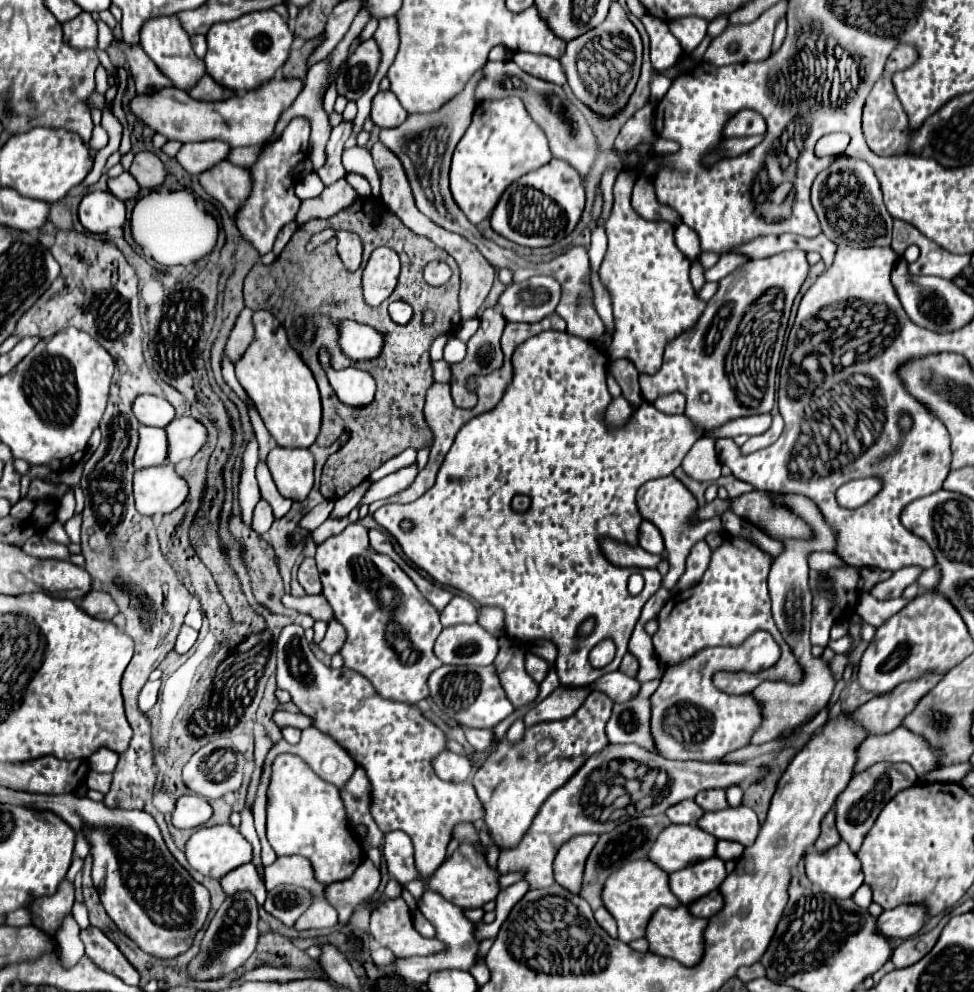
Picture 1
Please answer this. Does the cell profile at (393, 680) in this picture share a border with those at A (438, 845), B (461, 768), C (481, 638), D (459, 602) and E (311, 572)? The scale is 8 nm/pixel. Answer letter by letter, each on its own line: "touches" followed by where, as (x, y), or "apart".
A: touches (374, 688)
B: apart
C: touches (433, 647)
D: touches (440, 620)
E: touches (318, 573)

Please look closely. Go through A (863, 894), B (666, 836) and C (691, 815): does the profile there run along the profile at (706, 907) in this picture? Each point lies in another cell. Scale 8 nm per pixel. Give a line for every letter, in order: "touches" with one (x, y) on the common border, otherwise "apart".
A: apart
B: apart
C: apart

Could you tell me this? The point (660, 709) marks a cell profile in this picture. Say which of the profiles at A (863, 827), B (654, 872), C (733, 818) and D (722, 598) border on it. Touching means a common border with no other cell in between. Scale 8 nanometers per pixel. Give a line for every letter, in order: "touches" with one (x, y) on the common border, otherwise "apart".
A: apart
B: apart
C: apart
D: touches (697, 651)

